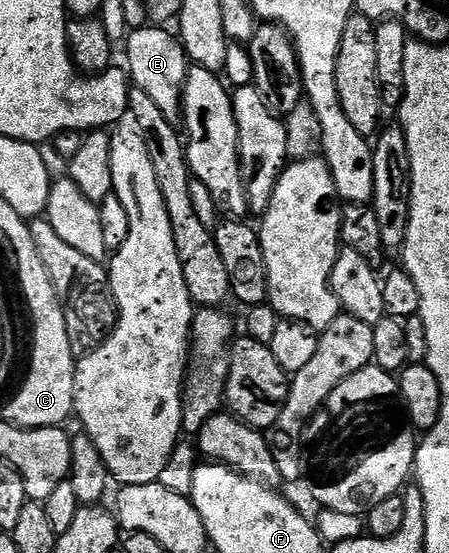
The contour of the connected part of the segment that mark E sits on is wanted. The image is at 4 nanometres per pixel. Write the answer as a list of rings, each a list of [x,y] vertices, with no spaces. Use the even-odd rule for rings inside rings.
[[[147,24],[131,29],[124,47],[126,46],[125,65],[128,67],[129,81],[135,87],[143,89],[164,116],[174,124],[182,117],[182,90],[186,87],[186,75],[190,73],[192,63],[186,57],[186,49],[182,47],[181,41],[171,34],[166,28]]]

